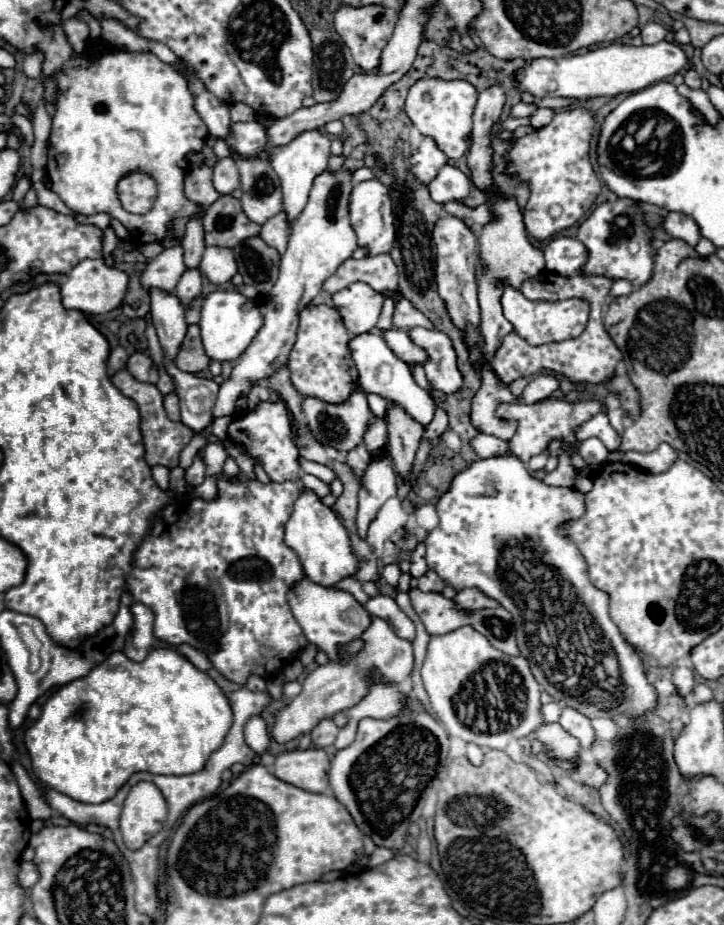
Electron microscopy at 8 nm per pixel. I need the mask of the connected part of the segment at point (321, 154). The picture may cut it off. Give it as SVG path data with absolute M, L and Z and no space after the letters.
M320 130L304 132L302 136L294 138L286 146L270 148L270 154L272 154L270 164L272 164L272 168L276 170L276 174L280 176L280 182L282 182L282 204L284 204L286 220L288 220L288 224L292 224L306 206L308 192L310 192L312 184L314 184L314 178L320 176L322 172L326 172L326 168L328 168L330 138L324 136Z

